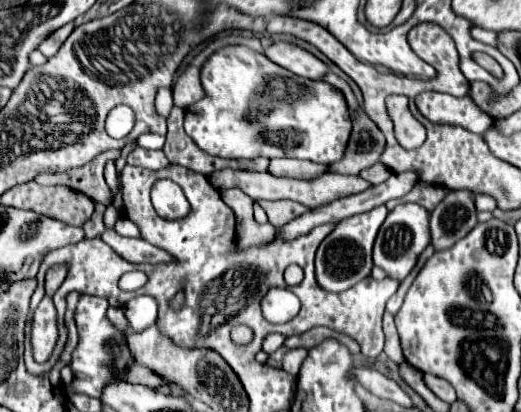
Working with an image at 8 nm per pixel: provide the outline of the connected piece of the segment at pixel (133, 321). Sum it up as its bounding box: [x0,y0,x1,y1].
[123,295,157,333]

